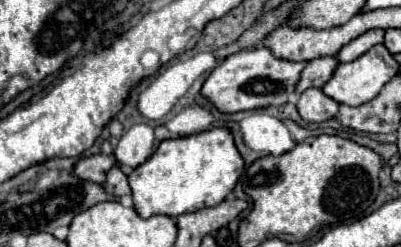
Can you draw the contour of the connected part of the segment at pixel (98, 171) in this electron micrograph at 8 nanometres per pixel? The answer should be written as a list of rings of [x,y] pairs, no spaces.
[[[91,155],[91,157],[83,157],[77,161],[73,173],[77,173],[77,177],[87,179],[87,181],[95,181],[95,183],[103,183],[107,177],[107,171],[115,165],[115,155]]]

